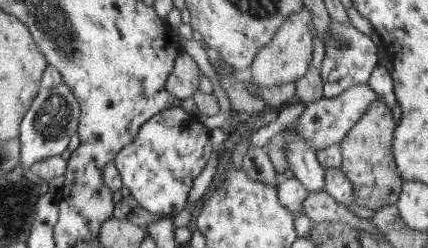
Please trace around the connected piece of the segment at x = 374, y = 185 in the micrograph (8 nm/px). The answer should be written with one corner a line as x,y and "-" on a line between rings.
382,99
376,100
340,142
342,148
340,168
355,188
355,202
358,206
378,211
387,205
396,204
399,200
403,180
397,171
392,153
396,126
392,110

